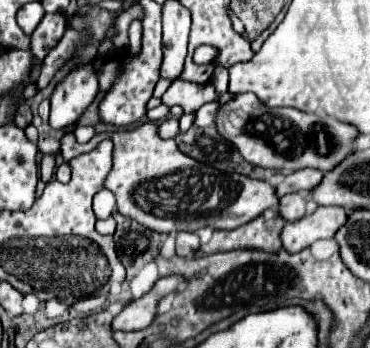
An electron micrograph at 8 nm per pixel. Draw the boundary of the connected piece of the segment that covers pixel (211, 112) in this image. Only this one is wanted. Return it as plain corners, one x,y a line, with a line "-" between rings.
209,102
197,110
195,126
213,126
215,124
215,108
219,108
221,102

